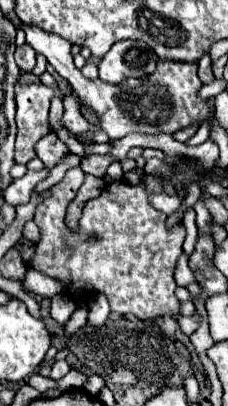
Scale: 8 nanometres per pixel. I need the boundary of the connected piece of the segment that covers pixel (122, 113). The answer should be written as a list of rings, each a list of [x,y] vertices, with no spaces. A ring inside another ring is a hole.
[[[20,23],[20,29],[26,33],[26,43],[34,47],[38,53],[42,53],[48,63],[54,67],[54,71],[64,77],[70,87],[82,97],[86,105],[90,105],[98,117],[100,117],[100,129],[110,135],[112,141],[122,139],[130,133],[168,133],[174,135],[176,131],[182,131],[190,125],[202,125],[212,117],[212,105],[206,99],[198,97],[198,91],[202,87],[202,81],[198,79],[198,63],[180,63],[180,61],[168,61],[158,59],[156,71],[142,77],[142,79],[124,79],[118,85],[106,83],[102,79],[86,79],[80,69],[74,65],[74,57],[70,53],[70,43],[64,41],[58,35],[46,33],[40,27],[32,23]]]

